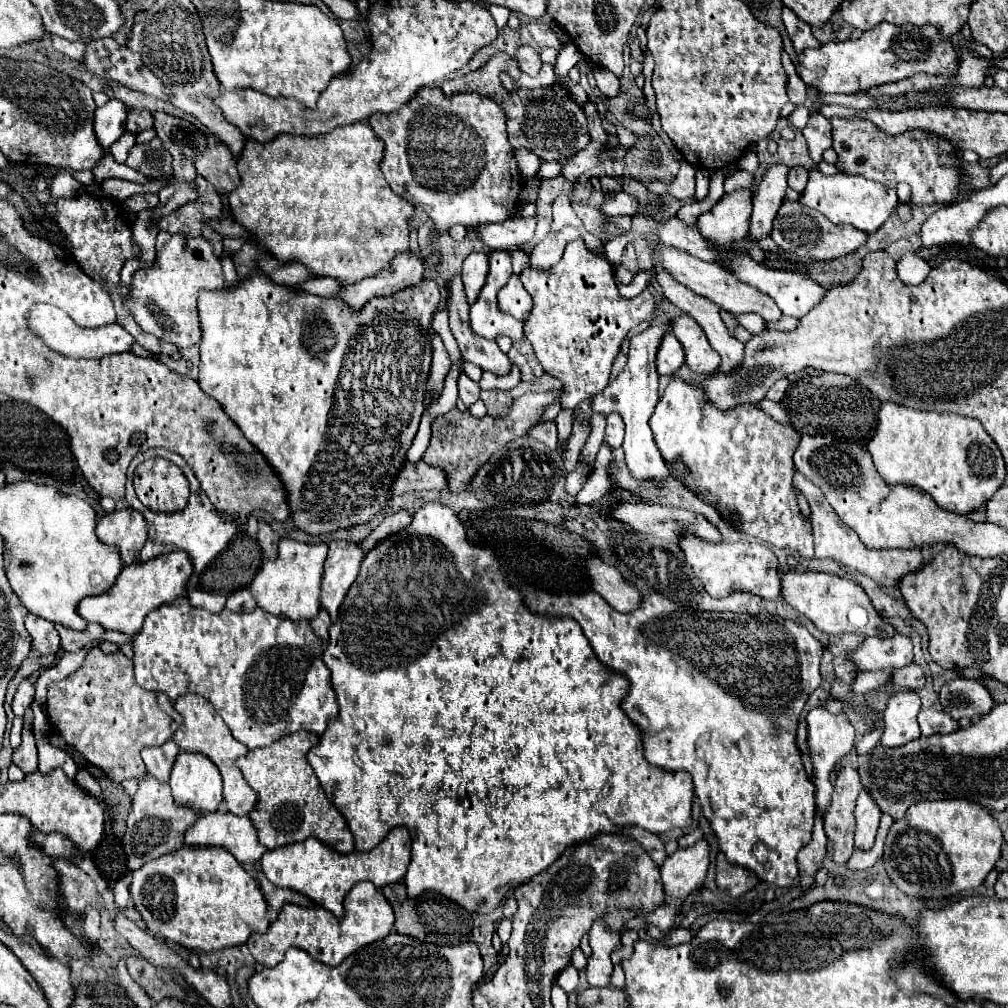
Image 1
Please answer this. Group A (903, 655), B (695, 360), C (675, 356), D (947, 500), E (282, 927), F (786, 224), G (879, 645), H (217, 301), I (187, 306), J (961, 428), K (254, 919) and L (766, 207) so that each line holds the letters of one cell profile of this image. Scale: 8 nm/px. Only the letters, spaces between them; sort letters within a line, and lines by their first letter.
A G
B
C
D J
E
F
H
I
K
L

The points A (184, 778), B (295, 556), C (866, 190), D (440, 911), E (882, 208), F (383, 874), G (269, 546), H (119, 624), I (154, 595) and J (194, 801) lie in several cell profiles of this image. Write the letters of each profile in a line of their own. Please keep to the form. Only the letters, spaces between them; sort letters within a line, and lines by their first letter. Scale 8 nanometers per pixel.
A J
B
C E
D
F
G
H I

